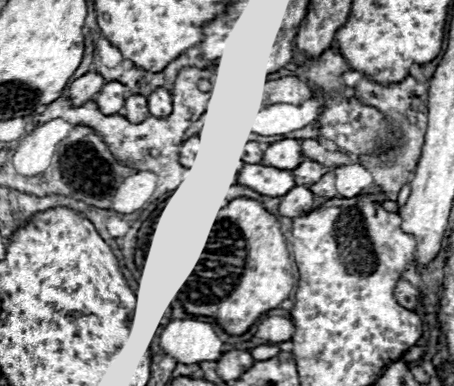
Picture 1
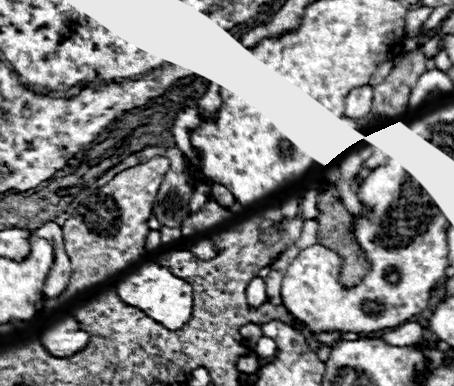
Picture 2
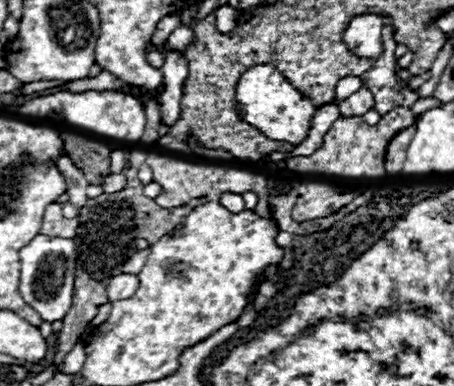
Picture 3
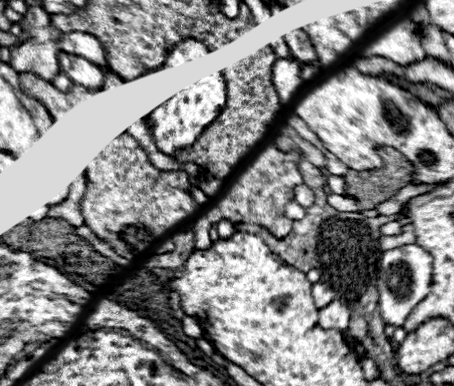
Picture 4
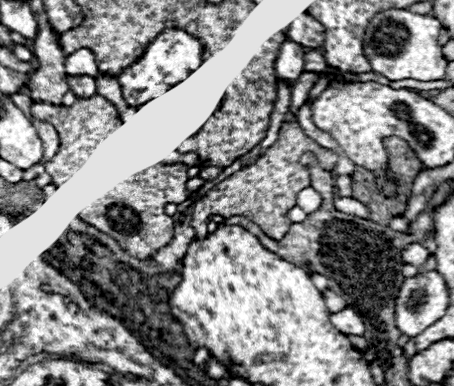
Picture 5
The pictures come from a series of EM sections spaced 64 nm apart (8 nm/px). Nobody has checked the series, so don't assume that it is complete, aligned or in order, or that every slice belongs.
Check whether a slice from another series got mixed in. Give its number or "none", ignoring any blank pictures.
1

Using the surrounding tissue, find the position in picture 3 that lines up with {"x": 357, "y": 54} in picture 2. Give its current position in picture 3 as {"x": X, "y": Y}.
{"x": 125, "y": 325}

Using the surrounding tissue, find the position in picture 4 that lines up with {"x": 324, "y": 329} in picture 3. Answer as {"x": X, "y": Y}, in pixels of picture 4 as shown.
{"x": 124, "y": 334}

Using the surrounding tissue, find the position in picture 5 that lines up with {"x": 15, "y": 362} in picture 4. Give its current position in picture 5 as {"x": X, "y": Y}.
{"x": 15, "y": 370}

